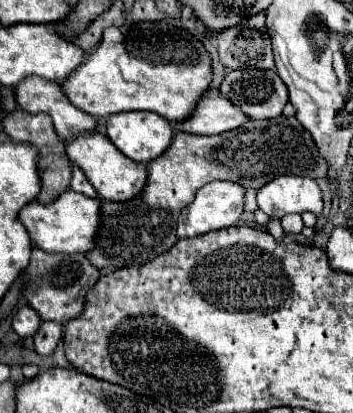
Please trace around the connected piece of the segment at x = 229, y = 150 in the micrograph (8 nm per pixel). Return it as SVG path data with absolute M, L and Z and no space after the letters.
M280 115L270 121L246 121L240 129L210 137L178 131L168 151L148 163L148 183L142 195L124 203L102 201L102 229L96 249L86 253L86 257L94 267L104 269L108 265L142 265L166 253L176 243L174 225L180 211L210 181L234 181L260 189L278 175L322 179L328 171L330 167L318 153L312 135L296 117Z

